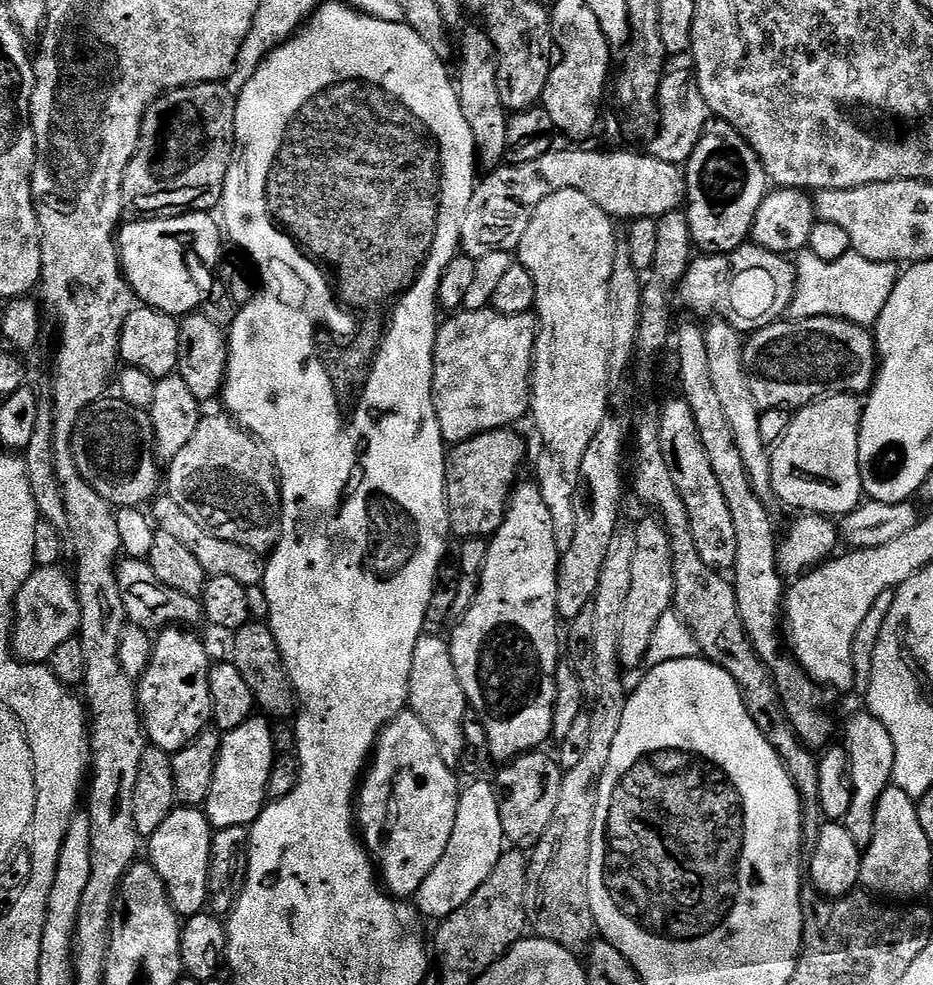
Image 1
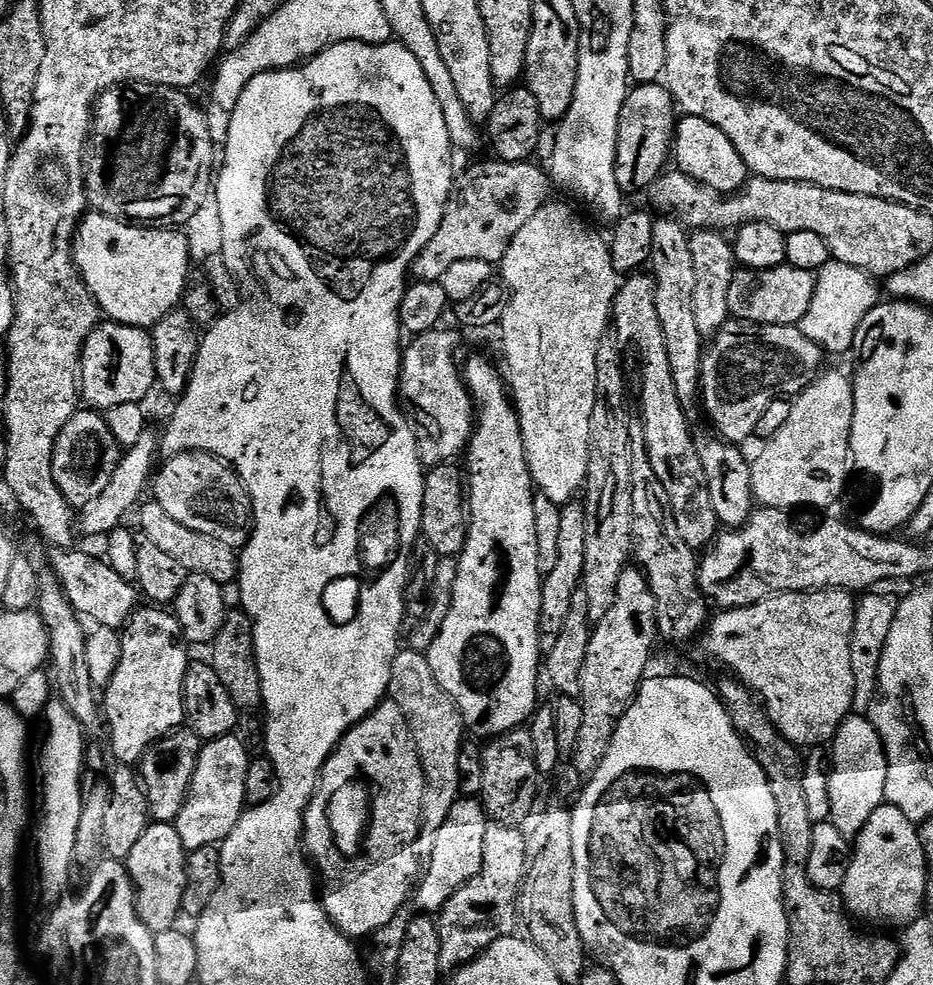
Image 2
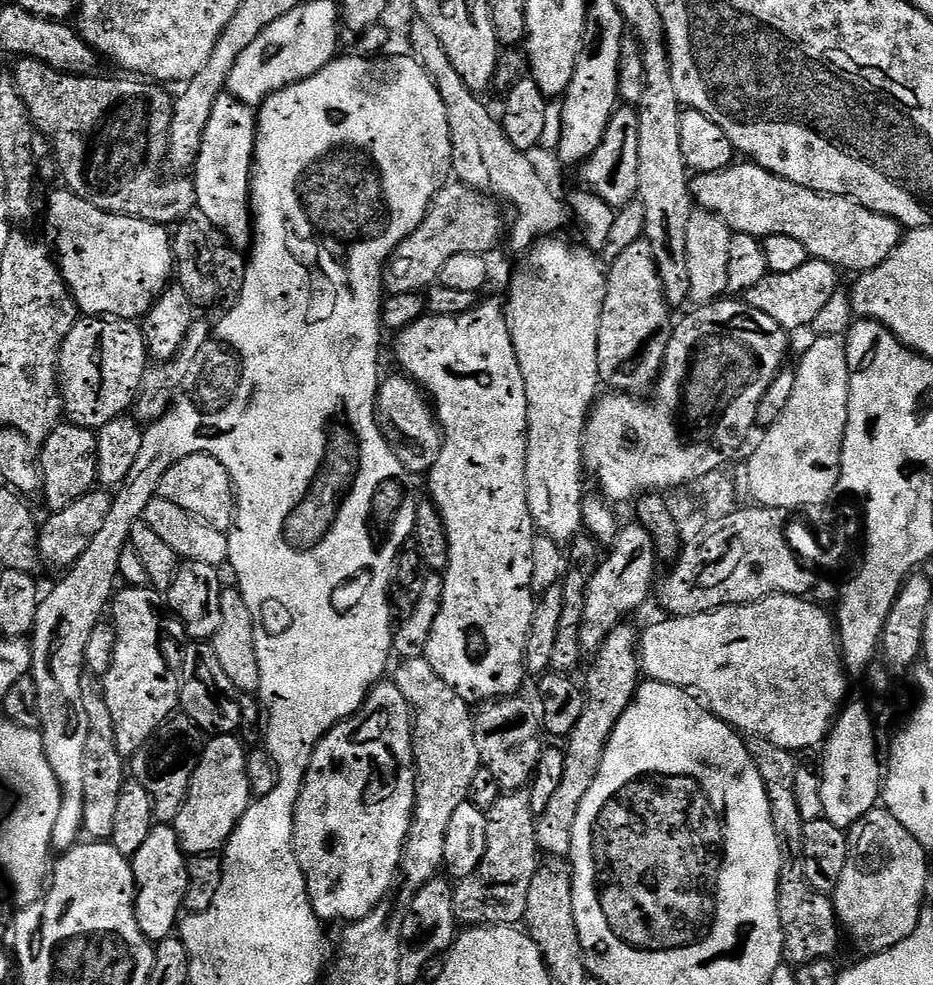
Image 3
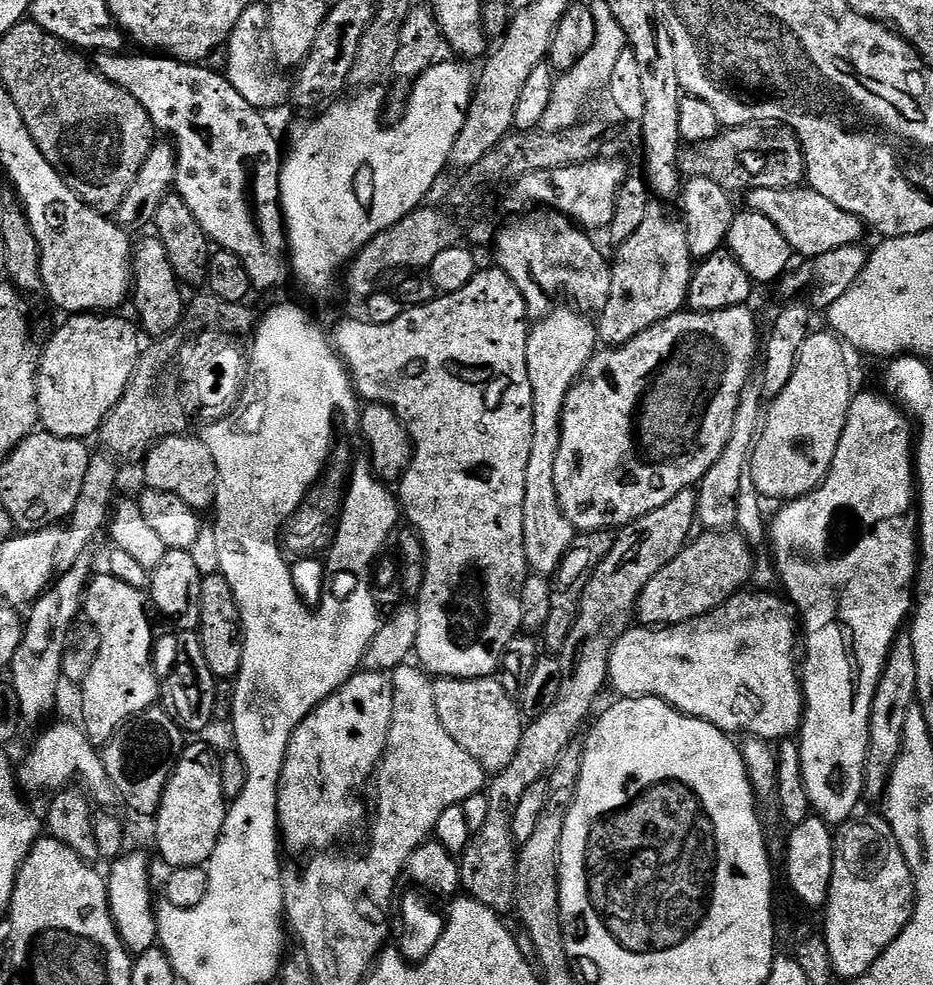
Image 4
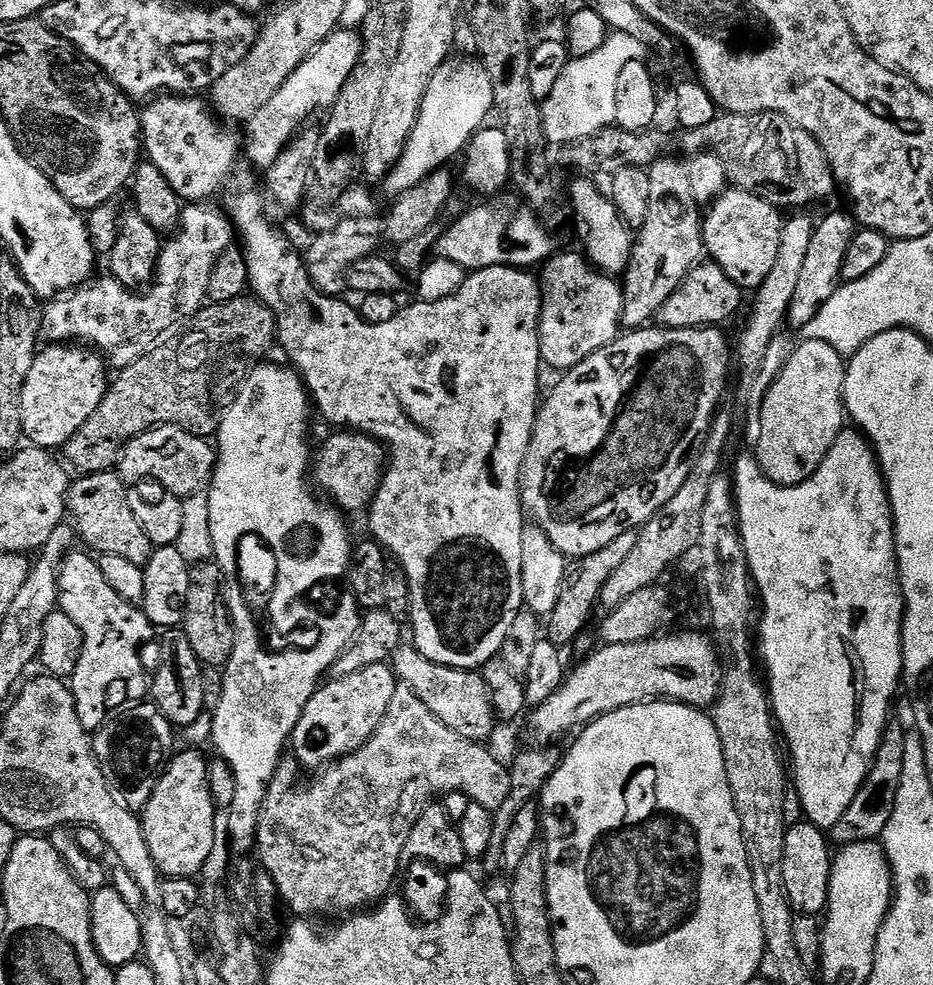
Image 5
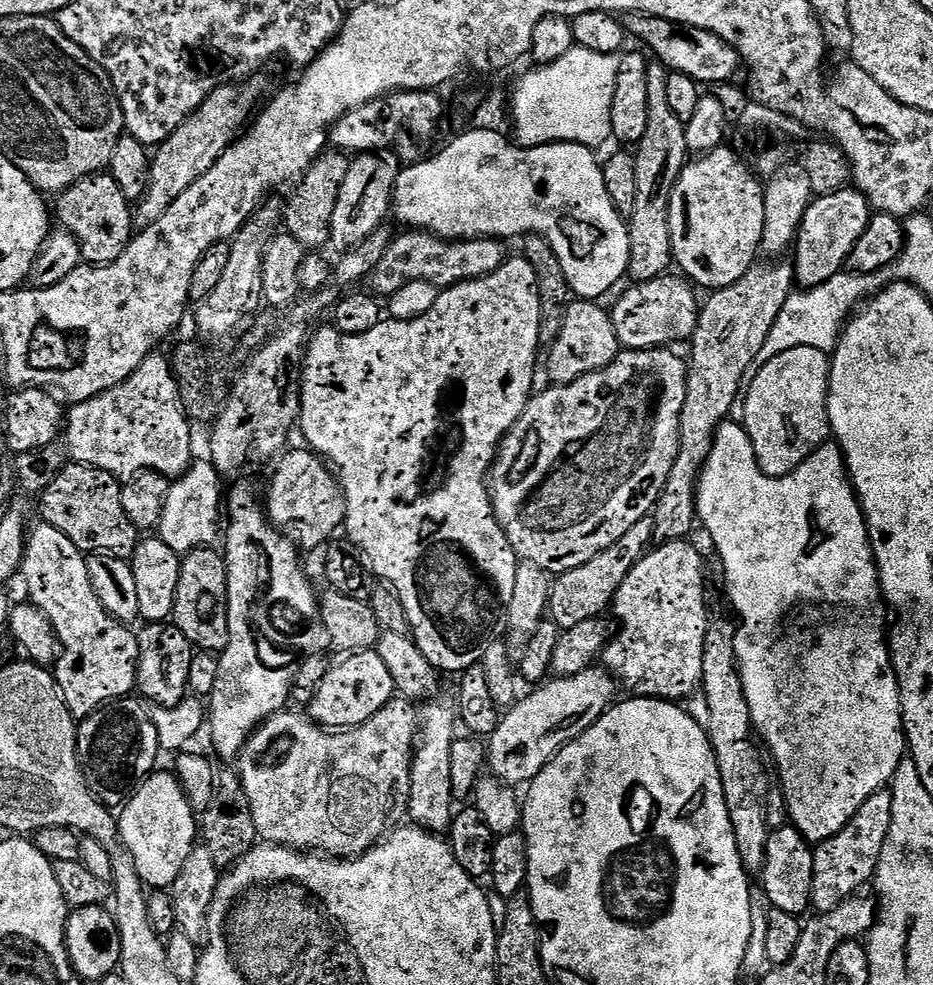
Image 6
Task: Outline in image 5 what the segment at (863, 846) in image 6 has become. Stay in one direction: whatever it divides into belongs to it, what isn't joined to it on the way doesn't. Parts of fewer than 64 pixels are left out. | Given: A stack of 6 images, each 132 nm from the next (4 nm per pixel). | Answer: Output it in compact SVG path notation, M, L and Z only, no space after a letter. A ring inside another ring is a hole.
M896 722L889 723L884 729L882 742L874 754L862 786L858 786L858 794L854 794L854 802L846 806L846 814L842 814L842 818L838 818L838 822L830 830L830 840L833 845L843 846L867 840L879 841L883 837L886 822L890 822L890 814L894 814L894 798L898 798L907 737L906 728Z

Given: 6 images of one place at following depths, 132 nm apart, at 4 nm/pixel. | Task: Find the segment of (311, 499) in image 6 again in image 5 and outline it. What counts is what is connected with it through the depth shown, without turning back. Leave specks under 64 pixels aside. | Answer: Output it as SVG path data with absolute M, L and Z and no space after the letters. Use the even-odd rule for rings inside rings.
M351 430L333 432L336 433L317 452L316 449L314 452L314 463L311 465L310 472L314 477L315 487L321 493L324 491L323 495L345 513L360 511L363 513L371 505L372 499L376 497L376 492L384 477L385 445L366 432Z

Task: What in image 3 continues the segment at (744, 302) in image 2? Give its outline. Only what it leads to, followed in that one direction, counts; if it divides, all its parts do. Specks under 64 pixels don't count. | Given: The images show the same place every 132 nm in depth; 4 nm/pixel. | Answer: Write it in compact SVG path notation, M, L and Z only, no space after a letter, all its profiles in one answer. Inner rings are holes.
M810 258L802 266L798 266L798 270L790 270L790 274L773 272L762 278L758 286L747 292L746 300L753 308L770 314L770 318L774 318L789 329L808 328L838 293L841 287L839 275L841 276L841 273L835 264Z

